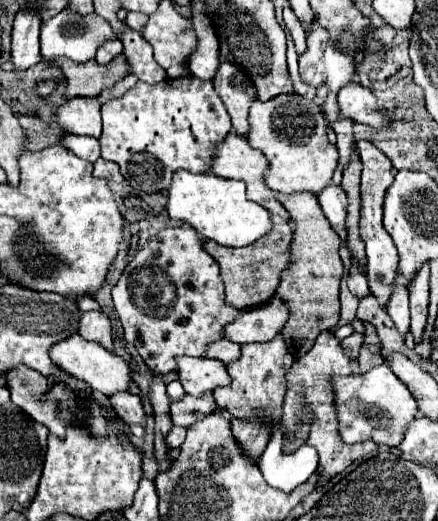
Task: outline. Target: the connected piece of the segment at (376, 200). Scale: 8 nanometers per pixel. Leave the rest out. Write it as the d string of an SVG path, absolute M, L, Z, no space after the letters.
M361 140L357 142L357 150L359 150L359 158L363 162L363 176L361 176L361 238L365 242L367 248L367 280L369 280L369 290L371 294L377 298L377 302L381 304L381 308L387 306L391 294L393 294L393 284L397 278L397 264L399 264L399 256L397 256L397 248L391 240L391 236L387 234L387 230L383 228L383 198L387 188L393 184L395 172L391 166L391 160L369 140Z

